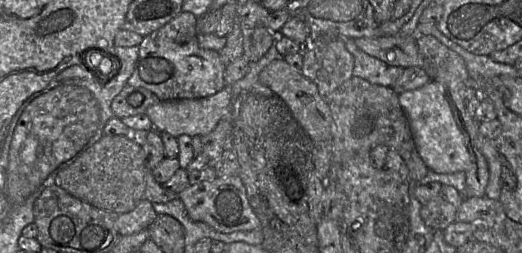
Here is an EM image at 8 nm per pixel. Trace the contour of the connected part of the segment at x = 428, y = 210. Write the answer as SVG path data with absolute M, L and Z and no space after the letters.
M442 185L440 192L433 199L422 204L421 218L432 229L444 230L456 221L463 199L463 195L455 187Z

